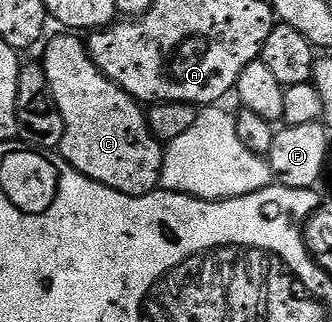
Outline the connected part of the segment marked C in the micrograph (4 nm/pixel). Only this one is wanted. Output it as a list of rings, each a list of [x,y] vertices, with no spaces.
[[[62,34],[66,36],[58,36],[46,48],[46,53],[40,57],[40,63],[44,74],[48,78],[48,86],[52,86],[52,98],[56,98],[56,106],[60,110],[60,114],[64,118],[64,138],[60,145],[60,154],[74,167],[77,172],[84,174],[88,178],[92,178],[96,182],[100,182],[104,186],[108,186],[117,192],[123,192],[129,196],[143,196],[149,192],[155,191],[159,187],[162,178],[162,153],[163,145],[150,132],[150,127],[146,121],[146,112],[143,105],[135,100],[133,96],[129,96],[115,80],[110,80],[102,73],[92,62],[87,45],[77,40],[77,35]]]

